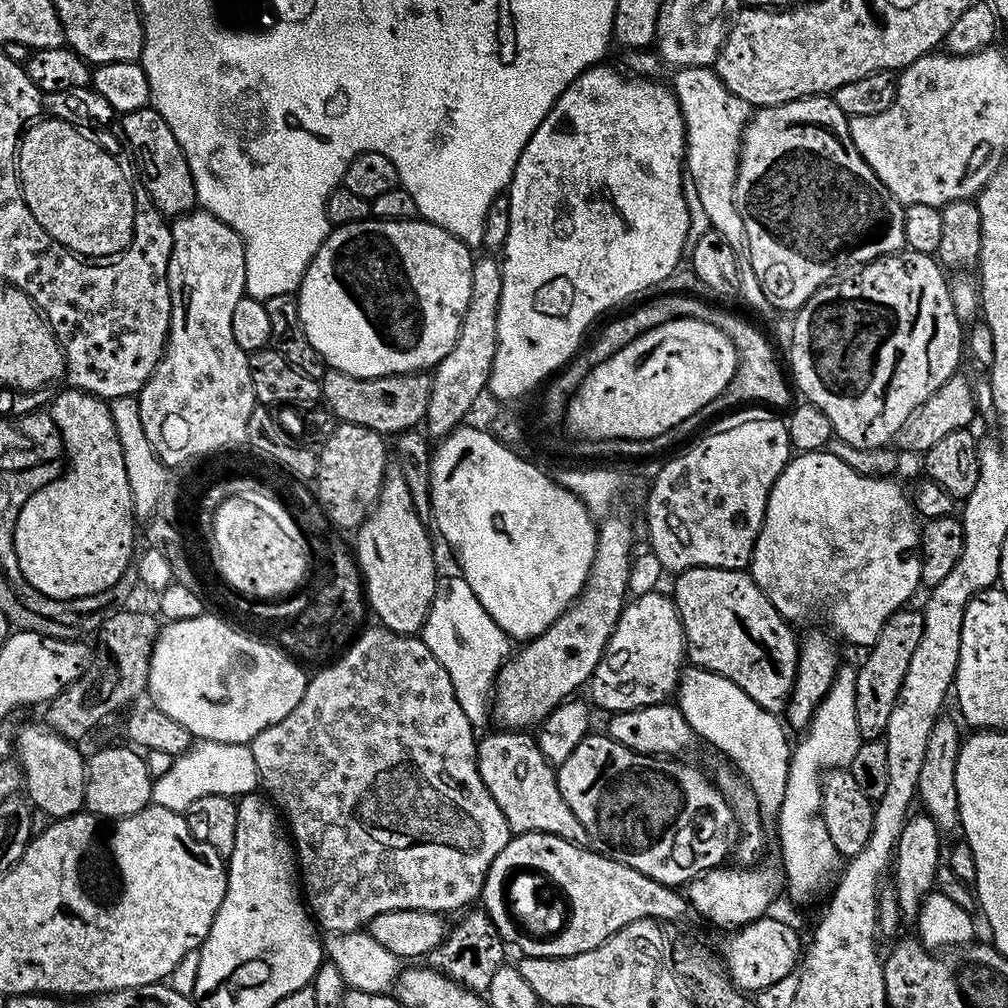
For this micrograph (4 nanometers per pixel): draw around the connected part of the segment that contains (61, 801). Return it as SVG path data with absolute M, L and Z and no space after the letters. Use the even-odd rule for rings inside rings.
M41 724L30 725L18 736L19 743L24 743L22 772L26 777L26 792L28 788L32 795L31 803L53 821L59 822L77 815L85 807L84 791L88 781L86 756L71 740L65 740L52 728Z

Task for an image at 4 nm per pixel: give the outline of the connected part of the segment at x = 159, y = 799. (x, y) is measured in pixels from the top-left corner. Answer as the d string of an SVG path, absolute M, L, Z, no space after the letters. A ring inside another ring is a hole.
M200 742L176 758L173 768L165 777L154 780L150 796L157 808L188 814L195 809L199 800L211 796L243 798L253 795L260 787L260 771L254 762L254 754L249 745Z

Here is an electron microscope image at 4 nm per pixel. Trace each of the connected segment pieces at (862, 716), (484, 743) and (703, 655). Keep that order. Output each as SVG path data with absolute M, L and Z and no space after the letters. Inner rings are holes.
M901 610L892 613L884 624L878 642L867 653L868 661L864 669L859 669L856 678L858 690L858 726L861 737L868 742L876 742L885 735L890 726L891 712L899 700L900 691L906 682L911 659L925 638L925 617L920 612Z
M504 735L508 736L488 736L479 741L476 769L486 790L490 790L494 802L498 802L502 814L506 814L506 822L512 827L513 833L545 832L560 836L572 844L583 845L586 837L582 822L578 822L562 798L557 773L548 769L549 761L545 753L539 747L536 749L530 741L523 740L520 737L523 735Z
M695 568L679 573L677 580L680 581L676 584L674 599L684 618L688 643L694 652L696 648L696 660L700 663L697 665L734 682L734 686L741 688L762 710L773 714L783 713L792 699L792 691L796 689L802 647L801 641L796 641L796 632L784 613L777 610L774 602L770 602L770 598L753 582L747 571Z

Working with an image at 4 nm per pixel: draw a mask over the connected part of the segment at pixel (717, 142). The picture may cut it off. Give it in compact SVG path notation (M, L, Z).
M707 67L686 68L675 73L676 84L675 91L678 93L680 108L683 111L685 122L685 136L692 140L690 148L690 160L685 165L689 179L696 186L696 192L705 212L712 216L720 214L723 210L730 210L732 205L732 195L735 192L736 180L738 176L742 137L745 128L750 123L750 105L739 96L733 94L728 88L715 76L714 71Z

